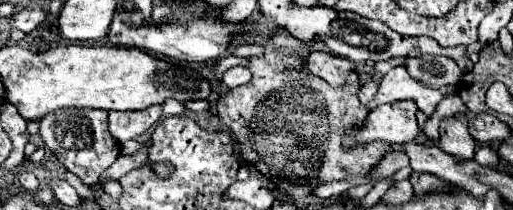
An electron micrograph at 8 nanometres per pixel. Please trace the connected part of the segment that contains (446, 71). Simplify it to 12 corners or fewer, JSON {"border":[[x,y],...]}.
{"border":[[443,56],[407,60],[411,78],[443,88],[461,82],[461,68]]}

